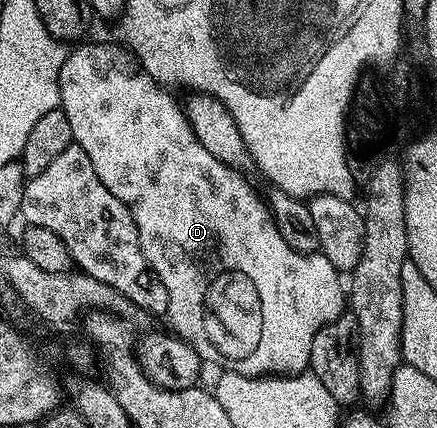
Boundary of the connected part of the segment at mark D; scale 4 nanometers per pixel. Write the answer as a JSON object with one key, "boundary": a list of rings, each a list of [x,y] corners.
{"boundary":[[[87,41],[85,44],[78,44],[73,47],[74,50],[65,55],[62,59],[62,67],[60,68],[60,76],[58,77],[58,87],[60,88],[60,96],[62,97],[60,108],[64,112],[64,116],[68,118],[68,125],[72,128],[72,136],[74,137],[74,142],[80,148],[84,148],[84,152],[88,152],[88,160],[92,160],[92,168],[96,168],[96,176],[100,176],[100,180],[104,184],[104,188],[108,188],[108,192],[112,192],[112,196],[116,196],[116,200],[120,200],[123,204],[127,206],[132,212],[134,217],[134,223],[136,224],[136,232],[138,233],[138,239],[140,240],[140,248],[144,252],[146,257],[146,265],[158,275],[159,280],[164,284],[164,288],[168,288],[168,308],[165,312],[165,317],[170,318],[169,329],[173,333],[177,334],[179,337],[185,339],[186,342],[190,342],[196,348],[198,354],[202,358],[203,363],[209,364],[210,362],[214,366],[222,366],[223,371],[229,372],[231,374],[252,374],[255,376],[289,376],[292,374],[303,373],[309,367],[310,357],[312,356],[312,340],[316,340],[316,332],[320,332],[320,328],[324,328],[328,324],[332,324],[332,320],[336,320],[348,306],[348,294],[344,289],[344,282],[340,279],[339,271],[335,270],[333,264],[326,259],[320,252],[315,252],[313,254],[302,254],[296,248],[292,248],[288,244],[288,240],[284,240],[284,236],[280,236],[278,231],[278,226],[274,222],[274,215],[270,213],[267,203],[262,202],[258,199],[258,194],[241,178],[239,171],[237,169],[226,166],[220,160],[216,160],[216,156],[212,156],[212,152],[208,152],[208,148],[204,148],[204,144],[200,144],[200,140],[196,140],[196,136],[190,128],[190,122],[186,119],[185,111],[181,105],[178,106],[165,94],[163,87],[159,85],[155,79],[151,78],[145,70],[142,69],[141,65],[136,61],[135,55],[131,53],[129,49],[121,50],[118,46],[113,46],[110,42],[90,42]]]}

